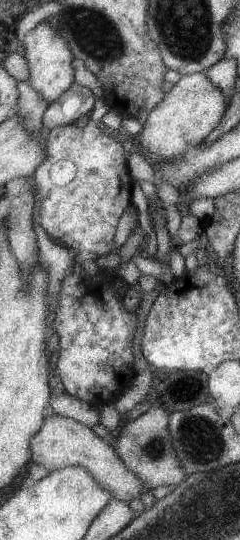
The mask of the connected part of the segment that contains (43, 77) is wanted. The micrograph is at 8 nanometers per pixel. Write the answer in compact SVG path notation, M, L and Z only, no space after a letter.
M40 21L34 28L26 32L23 40L20 41L20 45L28 63L28 83L50 104L73 83L74 70L70 62L74 59L74 54L64 39L53 29L53 26L46 21Z

